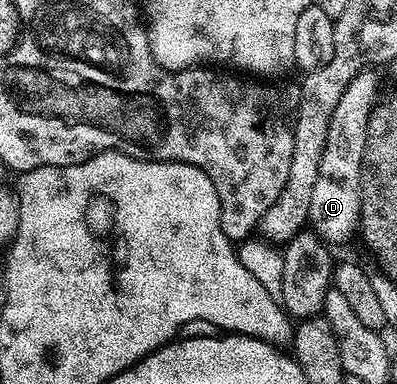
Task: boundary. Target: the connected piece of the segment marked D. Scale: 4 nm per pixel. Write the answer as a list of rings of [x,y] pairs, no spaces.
[[[366,67],[347,83],[347,91],[339,95],[335,115],[331,115],[331,127],[327,127],[327,143],[323,147],[309,212],[309,225],[326,243],[347,240],[361,224],[361,160],[367,147],[367,123],[379,100],[377,73],[376,68]]]

